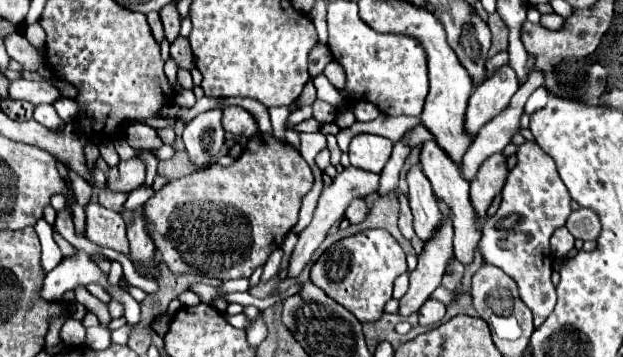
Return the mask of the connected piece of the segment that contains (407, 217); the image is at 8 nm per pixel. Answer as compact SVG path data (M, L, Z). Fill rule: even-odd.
M403 199L403 201L401 201L399 229L401 229L401 233L403 233L407 239L411 239L411 237L415 236L415 231L413 228L413 215L411 209L409 209L409 205L407 205L407 199Z

